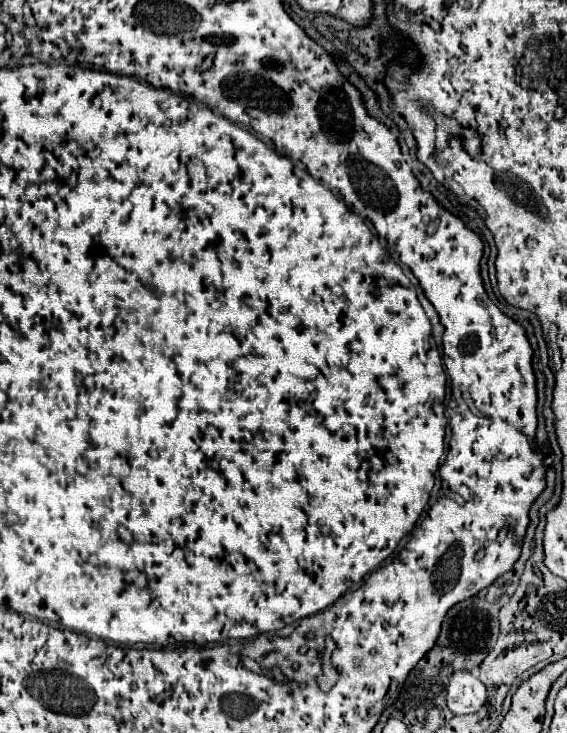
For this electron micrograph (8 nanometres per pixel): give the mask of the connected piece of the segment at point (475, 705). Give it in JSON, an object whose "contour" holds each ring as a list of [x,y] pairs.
{"contour":[[[467,670],[454,672],[446,685],[446,704],[453,714],[471,714],[487,704],[485,684]]]}

